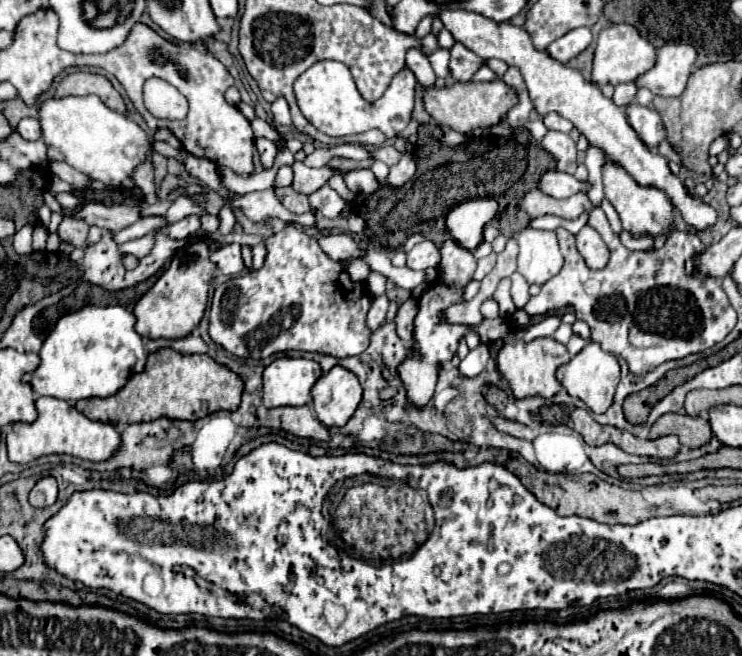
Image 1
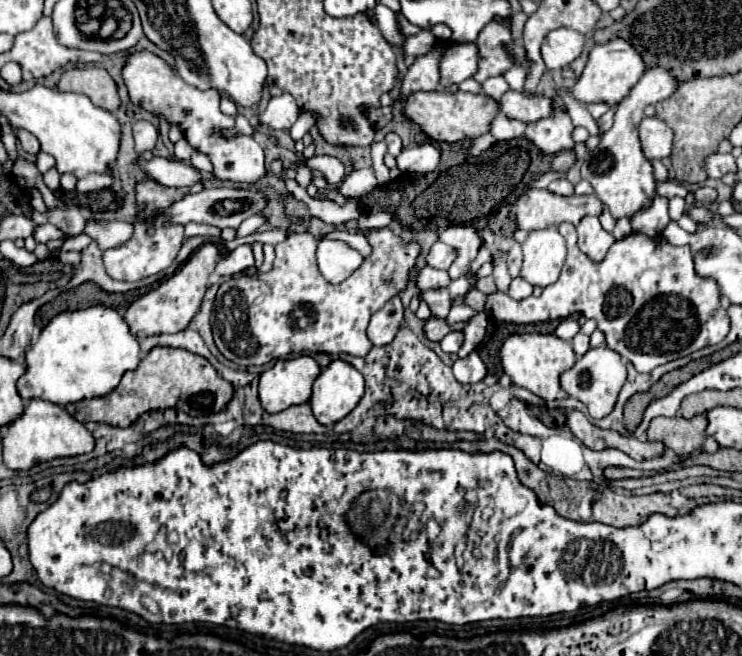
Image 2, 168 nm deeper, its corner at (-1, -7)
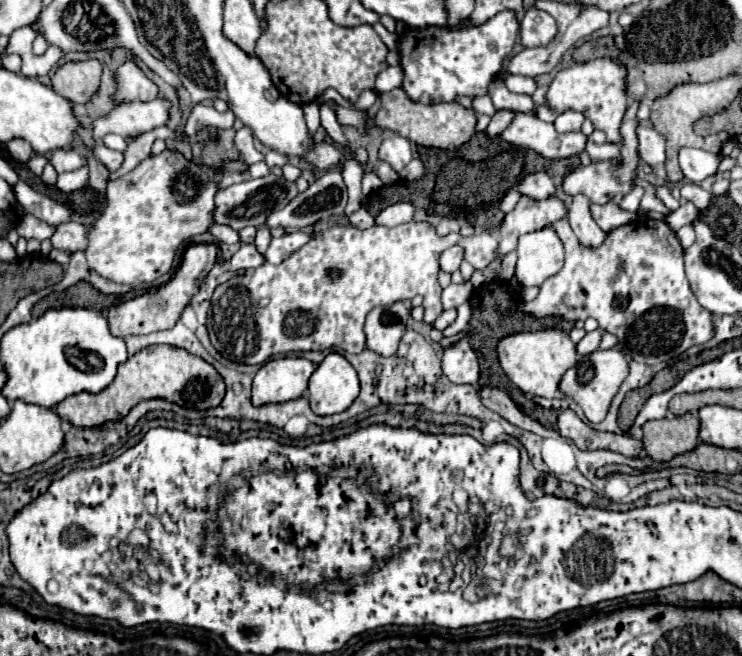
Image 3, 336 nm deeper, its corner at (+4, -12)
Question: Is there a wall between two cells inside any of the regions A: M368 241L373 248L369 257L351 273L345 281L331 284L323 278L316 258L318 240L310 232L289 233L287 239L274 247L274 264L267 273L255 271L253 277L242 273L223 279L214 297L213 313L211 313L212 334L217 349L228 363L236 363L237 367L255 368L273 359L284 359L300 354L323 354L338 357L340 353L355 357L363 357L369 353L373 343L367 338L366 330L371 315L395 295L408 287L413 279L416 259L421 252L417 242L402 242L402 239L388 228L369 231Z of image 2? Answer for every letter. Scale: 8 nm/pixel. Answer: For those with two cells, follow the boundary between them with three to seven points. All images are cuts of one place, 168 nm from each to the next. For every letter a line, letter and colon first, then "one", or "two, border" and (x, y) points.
A: one

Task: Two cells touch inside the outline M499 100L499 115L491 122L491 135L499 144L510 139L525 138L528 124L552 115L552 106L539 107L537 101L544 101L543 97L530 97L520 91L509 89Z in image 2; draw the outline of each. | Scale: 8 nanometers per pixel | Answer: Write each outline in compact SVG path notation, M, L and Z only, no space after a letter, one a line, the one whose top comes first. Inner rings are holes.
M511 88L498 100L502 114L509 118L520 119L521 122L528 124L552 115L550 104L547 104L547 107L535 105L537 101L543 102L543 97L526 96L522 92Z
M499 112L499 115L491 122L491 135L499 144L506 143L510 139L525 138L525 130L528 123L521 122L520 119L506 117L505 114Z

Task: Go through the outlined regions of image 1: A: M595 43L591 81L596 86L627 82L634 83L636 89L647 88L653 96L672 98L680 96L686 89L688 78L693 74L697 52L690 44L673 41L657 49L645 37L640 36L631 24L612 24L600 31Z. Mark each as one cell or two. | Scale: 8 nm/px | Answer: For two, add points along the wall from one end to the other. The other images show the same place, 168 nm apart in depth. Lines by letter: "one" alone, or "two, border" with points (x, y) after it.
A: two, border (657, 49), (655, 52), (655, 62), (632, 82)

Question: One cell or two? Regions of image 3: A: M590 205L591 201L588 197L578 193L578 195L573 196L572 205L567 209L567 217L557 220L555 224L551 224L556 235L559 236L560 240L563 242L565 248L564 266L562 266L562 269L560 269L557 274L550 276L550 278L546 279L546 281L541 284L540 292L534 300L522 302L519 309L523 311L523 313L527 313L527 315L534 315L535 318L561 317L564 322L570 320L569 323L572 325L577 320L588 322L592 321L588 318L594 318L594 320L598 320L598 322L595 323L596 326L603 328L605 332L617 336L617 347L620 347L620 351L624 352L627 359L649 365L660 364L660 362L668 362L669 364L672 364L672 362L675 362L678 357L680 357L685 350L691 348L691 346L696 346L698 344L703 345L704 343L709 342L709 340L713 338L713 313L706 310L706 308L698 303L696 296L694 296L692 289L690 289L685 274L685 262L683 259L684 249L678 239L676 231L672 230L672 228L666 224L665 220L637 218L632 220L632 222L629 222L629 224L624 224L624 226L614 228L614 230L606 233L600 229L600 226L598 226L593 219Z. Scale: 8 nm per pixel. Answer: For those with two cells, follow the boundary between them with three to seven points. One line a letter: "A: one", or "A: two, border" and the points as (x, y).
A: two, border (567, 217), (573, 234), (585, 246), (598, 246), (603, 241), (606, 233)

